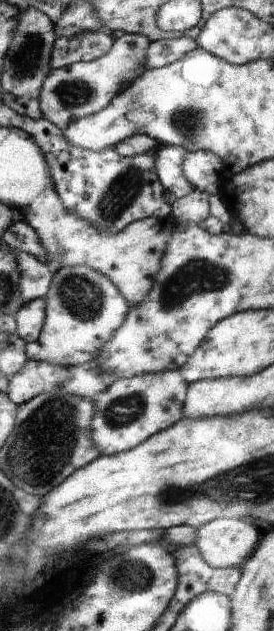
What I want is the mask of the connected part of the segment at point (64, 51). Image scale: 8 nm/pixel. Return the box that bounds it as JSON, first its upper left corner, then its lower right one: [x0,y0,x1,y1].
[50,31,115,68]

